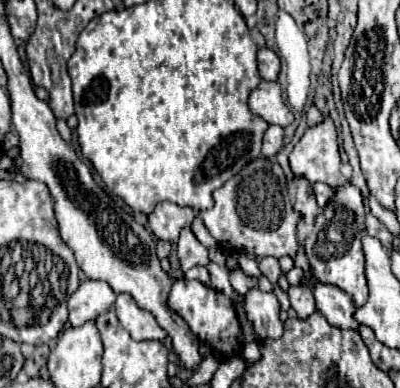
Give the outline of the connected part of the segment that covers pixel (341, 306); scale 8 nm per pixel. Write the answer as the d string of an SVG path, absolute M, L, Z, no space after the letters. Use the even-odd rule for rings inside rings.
M315 281L313 293L315 293L315 301L317 301L317 311L323 317L327 317L327 321L333 327L359 331L359 321L353 317L357 307L353 305L353 299L345 291L337 289L335 285L323 285L323 283Z

